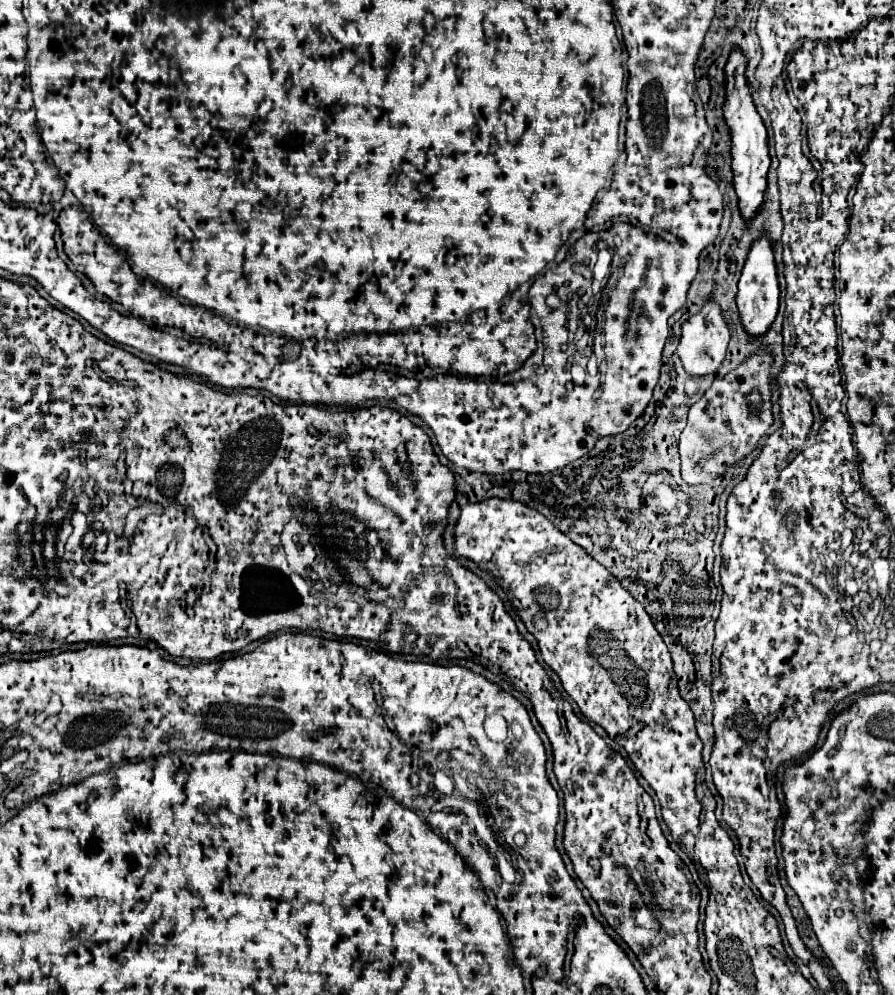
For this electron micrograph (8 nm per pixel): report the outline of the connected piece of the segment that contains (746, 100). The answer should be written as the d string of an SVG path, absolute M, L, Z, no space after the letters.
M734 50L726 64L726 104L724 104L724 118L732 132L732 172L734 172L734 188L738 194L738 206L744 220L752 220L764 202L766 192L766 174L770 168L770 154L768 154L768 134L758 116L750 86L744 76L746 70L746 56L740 50Z

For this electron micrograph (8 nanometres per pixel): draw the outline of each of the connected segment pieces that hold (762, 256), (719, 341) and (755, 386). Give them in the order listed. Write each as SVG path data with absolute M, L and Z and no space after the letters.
M762 236L760 240L754 242L748 260L744 264L742 276L738 280L738 294L736 294L736 306L738 306L738 314L740 314L740 324L744 326L746 334L752 338L764 336L778 312L778 278L776 278L776 264L774 264L774 252L770 246L770 240L766 236Z
M714 300L704 302L702 310L698 314L690 316L682 324L682 338L680 338L680 346L678 346L678 356L682 358L684 370L692 376L706 376L706 374L716 372L726 356L728 340L730 340L730 330L724 322L720 306Z
M760 350L758 354L742 362L736 370L732 370L724 380L714 380L710 390L706 390L706 394L690 408L688 426L680 436L682 480L686 484L704 484L716 480L726 472L728 466L748 456L756 448L758 440L766 436L772 424L770 366L770 352Z

